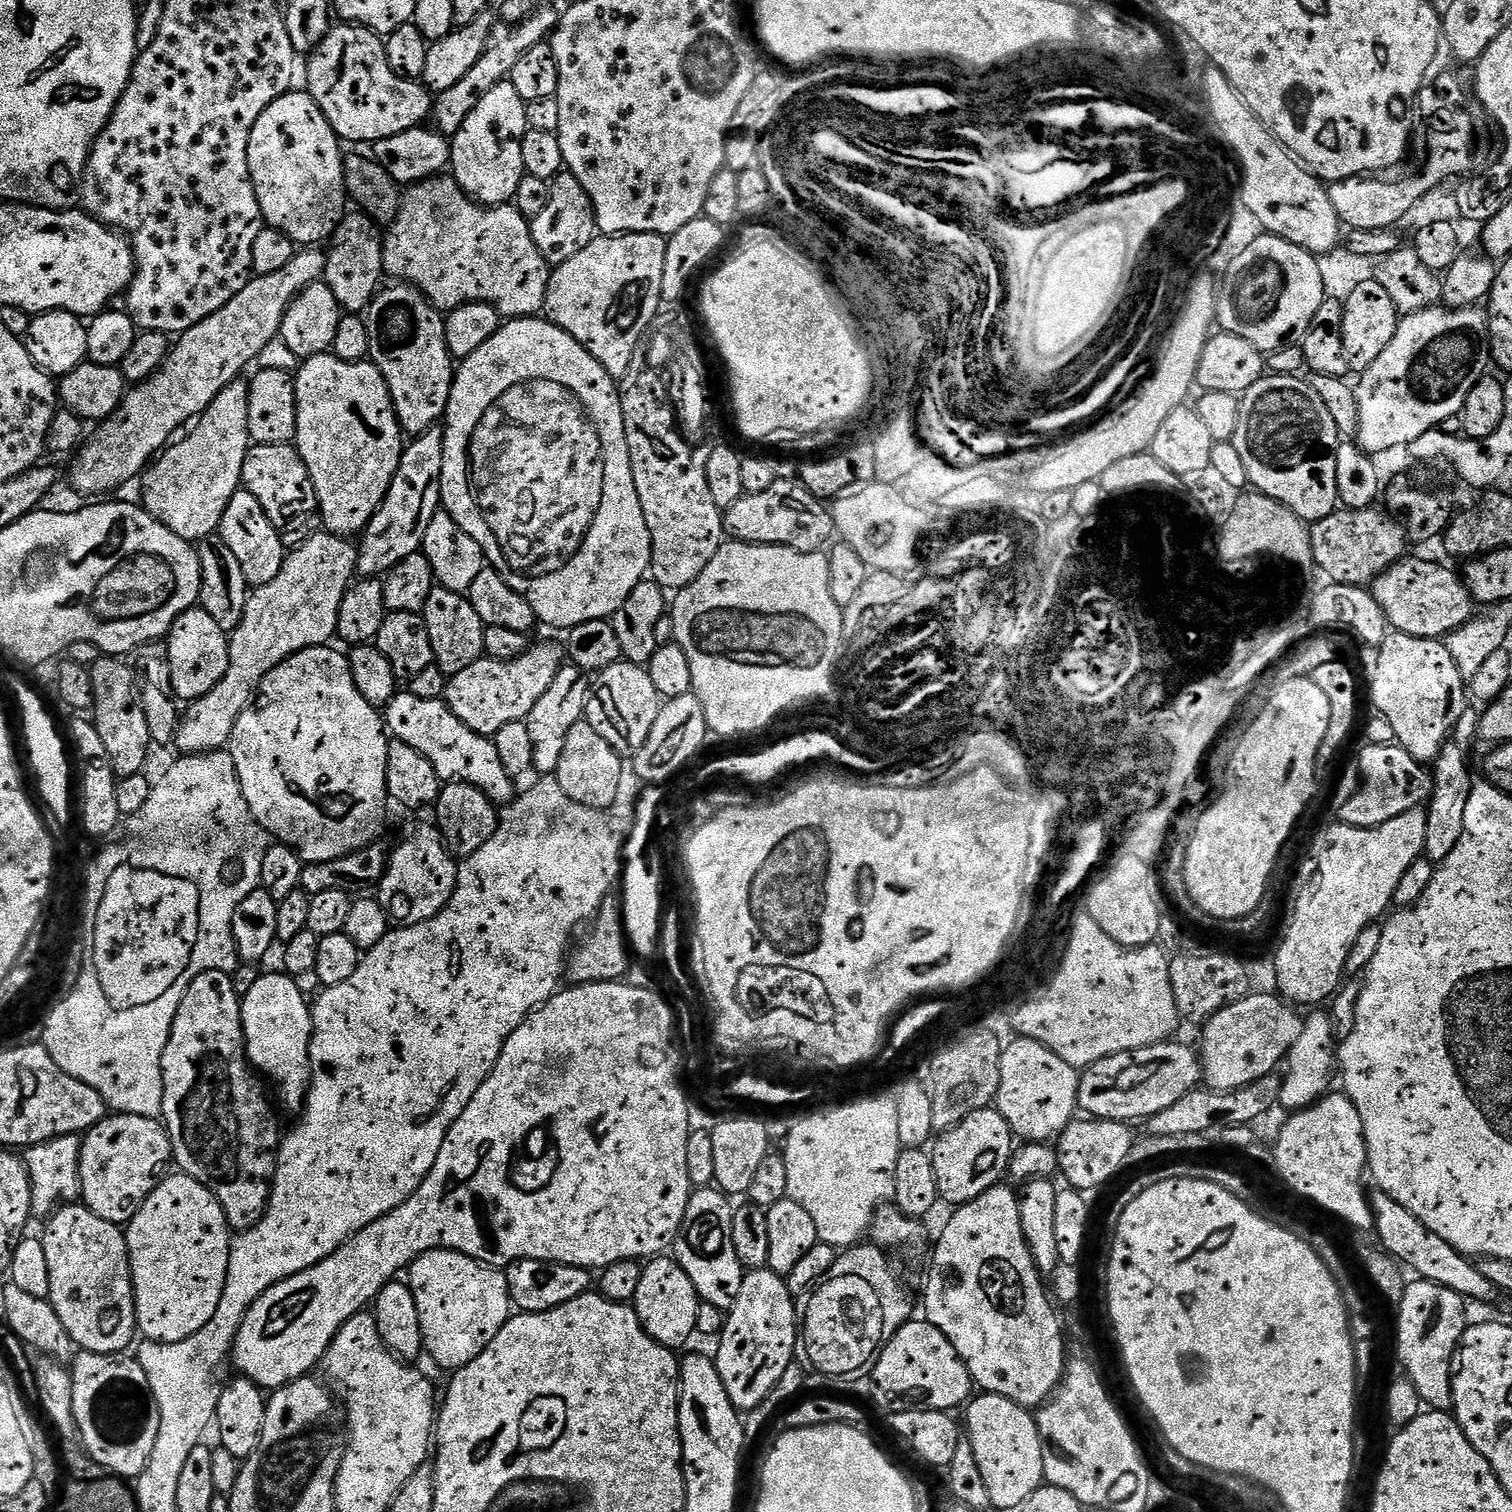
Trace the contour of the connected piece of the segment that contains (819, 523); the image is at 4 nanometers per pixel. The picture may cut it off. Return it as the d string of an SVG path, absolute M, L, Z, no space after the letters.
M778 478L762 494L745 494L734 506L723 509L724 531L741 544L765 544L795 552L818 552L834 536L829 505L806 490L799 479Z

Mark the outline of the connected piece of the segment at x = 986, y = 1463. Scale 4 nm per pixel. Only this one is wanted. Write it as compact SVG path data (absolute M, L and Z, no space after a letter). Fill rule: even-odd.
M993 1392L978 1396L966 1408L966 1439L974 1446L974 1458L978 1458L978 1470L982 1470L992 1508L1023 1509L1025 1502L1045 1483L1044 1443L1040 1441L1035 1415Z

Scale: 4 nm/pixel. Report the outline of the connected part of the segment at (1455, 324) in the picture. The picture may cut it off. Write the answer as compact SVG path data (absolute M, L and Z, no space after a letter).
M1437 306L1405 315L1394 342L1382 350L1374 366L1359 373L1355 439L1360 449L1369 454L1407 449L1422 434L1437 431L1446 418L1459 416L1470 390L1489 371L1487 335L1488 313L1480 306Z

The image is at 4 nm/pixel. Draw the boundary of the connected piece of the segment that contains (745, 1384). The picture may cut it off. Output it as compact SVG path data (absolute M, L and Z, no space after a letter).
M754 1268L744 1273L744 1281L738 1290L738 1298L734 1298L734 1306L727 1313L724 1328L718 1337L714 1359L716 1369L722 1378L722 1386L726 1394L730 1394L730 1402L741 1413L752 1412L767 1398L777 1386L782 1374L790 1366L795 1352L798 1352L798 1304L792 1291L788 1289L788 1281L773 1272L771 1268Z

